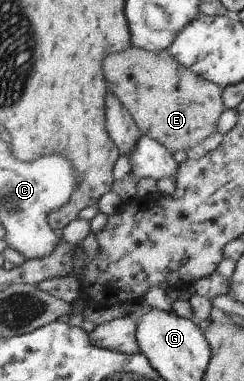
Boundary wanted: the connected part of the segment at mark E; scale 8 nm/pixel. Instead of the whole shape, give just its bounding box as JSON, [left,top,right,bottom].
[102,45,226,153]

